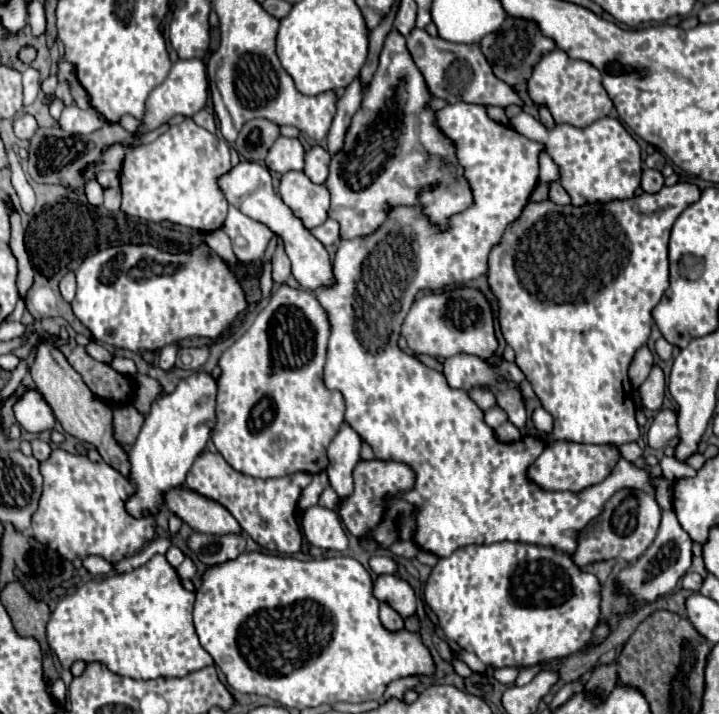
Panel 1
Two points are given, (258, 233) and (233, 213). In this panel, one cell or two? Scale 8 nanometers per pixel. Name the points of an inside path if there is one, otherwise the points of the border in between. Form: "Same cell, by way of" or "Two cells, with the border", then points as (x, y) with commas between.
Same cell, by way of (246, 222)

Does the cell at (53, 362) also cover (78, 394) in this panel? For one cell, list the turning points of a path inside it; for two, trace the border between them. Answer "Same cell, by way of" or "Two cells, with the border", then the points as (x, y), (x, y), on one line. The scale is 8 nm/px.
Same cell, by way of (62, 380)

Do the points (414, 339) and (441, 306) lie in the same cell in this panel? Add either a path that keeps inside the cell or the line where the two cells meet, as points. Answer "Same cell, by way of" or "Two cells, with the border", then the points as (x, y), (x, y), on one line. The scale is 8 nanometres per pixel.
Same cell, by way of (422, 308)

